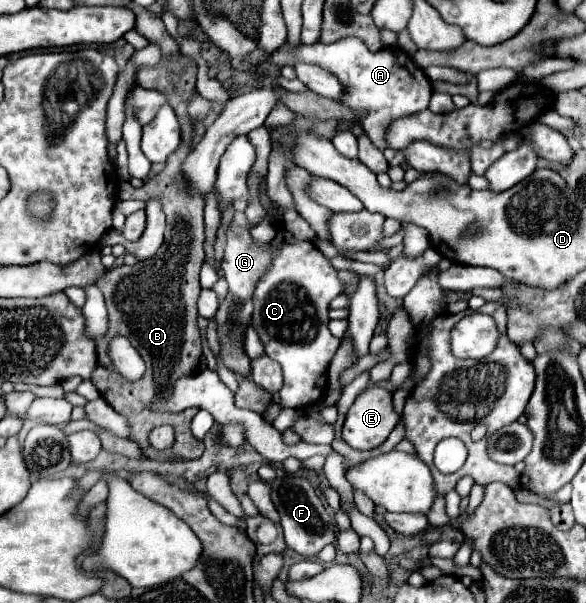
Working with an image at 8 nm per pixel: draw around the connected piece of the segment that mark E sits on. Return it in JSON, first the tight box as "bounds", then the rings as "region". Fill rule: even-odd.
{"bounds":[342,386,398,450],"region":[[[368,386],[346,414],[342,438],[356,450],[372,450],[388,438],[398,420],[392,392],[382,386]]]}

